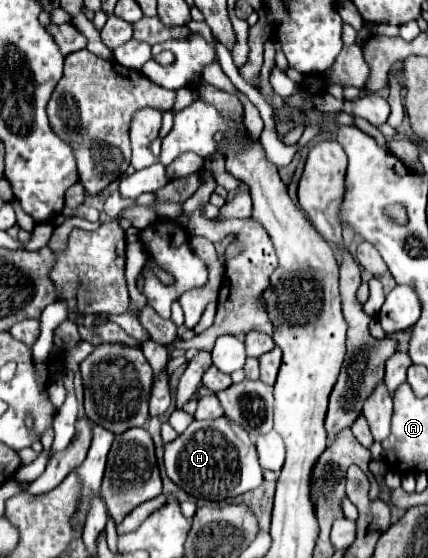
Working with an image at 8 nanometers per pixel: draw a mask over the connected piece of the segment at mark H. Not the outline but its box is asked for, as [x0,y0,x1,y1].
[164,418,262,500]

